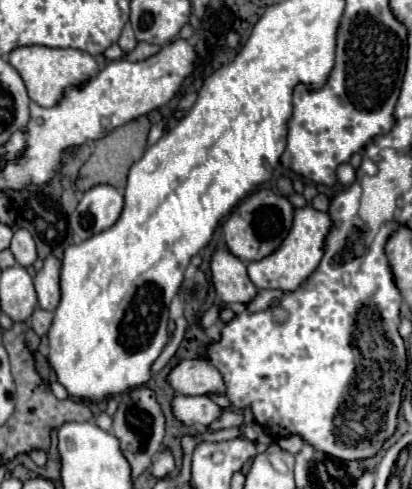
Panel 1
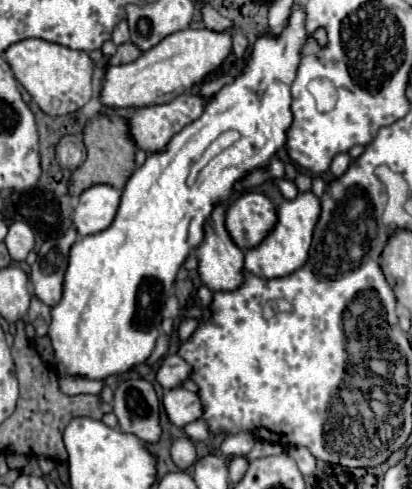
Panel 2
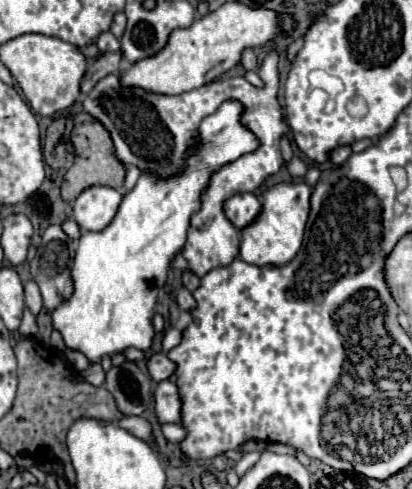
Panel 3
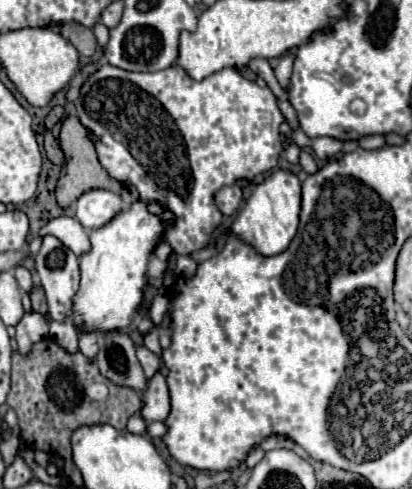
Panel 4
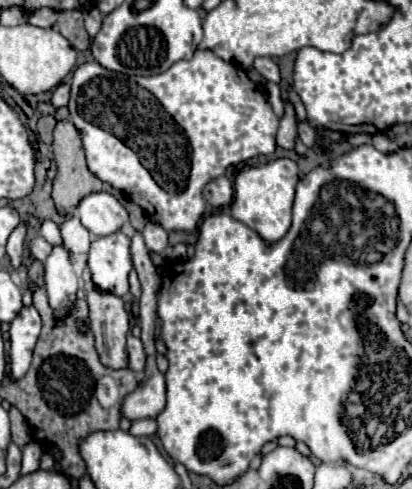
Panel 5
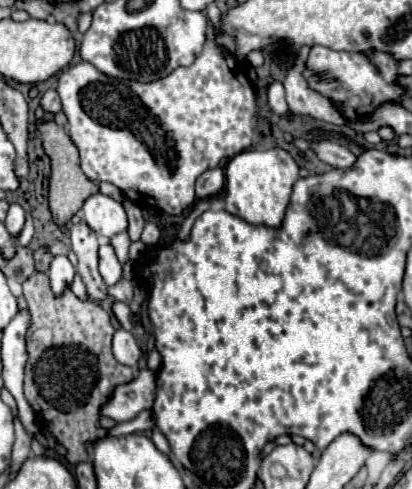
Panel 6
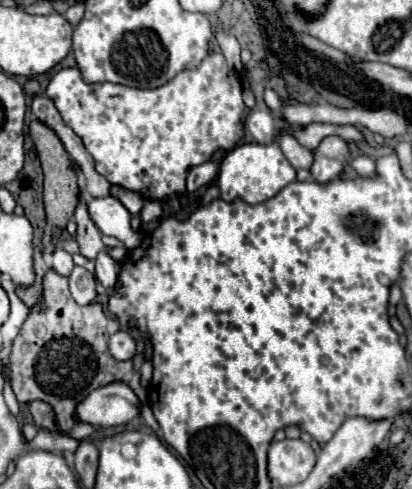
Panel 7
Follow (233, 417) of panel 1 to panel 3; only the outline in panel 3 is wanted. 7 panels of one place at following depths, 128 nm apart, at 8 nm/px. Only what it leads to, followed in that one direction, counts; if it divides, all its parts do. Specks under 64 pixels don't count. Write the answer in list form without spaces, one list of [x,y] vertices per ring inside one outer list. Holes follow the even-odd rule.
[[[164,424],[162,426],[162,432],[164,432],[166,440],[170,440],[174,444],[178,444],[180,440],[184,440],[184,436],[186,436],[184,426],[180,426],[180,424]]]

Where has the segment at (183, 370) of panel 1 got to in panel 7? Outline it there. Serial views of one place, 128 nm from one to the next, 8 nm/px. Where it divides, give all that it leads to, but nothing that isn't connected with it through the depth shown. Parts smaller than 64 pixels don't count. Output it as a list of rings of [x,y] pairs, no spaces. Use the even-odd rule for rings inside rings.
[[[116,330],[110,336],[110,352],[116,360],[132,360],[136,354],[136,342],[126,330]]]

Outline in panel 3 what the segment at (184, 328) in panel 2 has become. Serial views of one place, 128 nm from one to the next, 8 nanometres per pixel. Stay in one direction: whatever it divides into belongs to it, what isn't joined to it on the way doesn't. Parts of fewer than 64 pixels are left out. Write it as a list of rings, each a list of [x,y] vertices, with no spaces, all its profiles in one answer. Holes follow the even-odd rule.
[[[170,328],[170,330],[166,330],[164,342],[162,342],[162,348],[164,348],[164,352],[172,350],[174,346],[178,346],[178,344],[180,344],[180,340],[182,340],[182,332],[180,332],[180,330],[176,330],[176,328]]]

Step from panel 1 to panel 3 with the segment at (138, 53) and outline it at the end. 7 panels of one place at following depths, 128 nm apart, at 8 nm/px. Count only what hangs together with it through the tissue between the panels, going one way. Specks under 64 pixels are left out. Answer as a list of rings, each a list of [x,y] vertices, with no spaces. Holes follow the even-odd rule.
[[[120,50],[116,52],[110,52],[110,54],[102,54],[98,60],[94,60],[88,70],[86,70],[86,76],[82,80],[82,94],[88,94],[104,76],[108,74],[116,74],[118,72],[118,66],[122,64],[124,56]]]

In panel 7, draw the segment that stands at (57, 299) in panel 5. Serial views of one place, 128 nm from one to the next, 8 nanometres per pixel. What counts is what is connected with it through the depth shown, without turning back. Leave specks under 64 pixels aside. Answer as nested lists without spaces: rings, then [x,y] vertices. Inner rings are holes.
[[[58,248],[54,254],[52,254],[52,268],[60,274],[60,276],[70,276],[72,268],[74,268],[74,262],[72,262],[72,256],[68,252],[64,252],[62,248]]]

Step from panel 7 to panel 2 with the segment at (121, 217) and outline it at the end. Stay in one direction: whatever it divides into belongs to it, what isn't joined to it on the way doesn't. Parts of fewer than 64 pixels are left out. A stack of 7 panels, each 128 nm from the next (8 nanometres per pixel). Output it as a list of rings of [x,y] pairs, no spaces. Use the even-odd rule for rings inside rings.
[[[98,184],[80,194],[74,210],[74,228],[80,236],[90,236],[108,228],[116,216],[120,192],[108,184]]]

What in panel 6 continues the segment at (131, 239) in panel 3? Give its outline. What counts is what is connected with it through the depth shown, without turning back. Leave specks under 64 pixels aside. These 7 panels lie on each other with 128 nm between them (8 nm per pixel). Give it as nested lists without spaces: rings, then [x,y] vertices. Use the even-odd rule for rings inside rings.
[[[112,244],[100,246],[100,274],[108,286],[114,286],[122,278],[122,264],[116,258]]]

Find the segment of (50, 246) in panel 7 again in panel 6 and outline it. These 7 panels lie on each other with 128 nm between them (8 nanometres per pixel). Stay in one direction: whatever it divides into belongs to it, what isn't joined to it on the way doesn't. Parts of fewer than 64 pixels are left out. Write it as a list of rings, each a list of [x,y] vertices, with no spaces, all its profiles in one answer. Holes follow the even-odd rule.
[[[54,120],[52,122],[38,122],[38,130],[42,134],[42,144],[46,154],[52,160],[52,176],[50,176],[50,192],[48,192],[48,202],[50,202],[50,210],[52,216],[56,220],[56,224],[66,224],[84,204],[84,200],[92,194],[96,194],[100,188],[96,182],[88,180],[80,168],[80,156],[78,156],[78,148],[72,142],[70,134],[58,126]],[[40,248],[40,250],[34,252],[34,264],[36,264],[38,272],[46,272],[48,266],[50,266],[50,260],[52,260],[52,256],[44,248]]]

